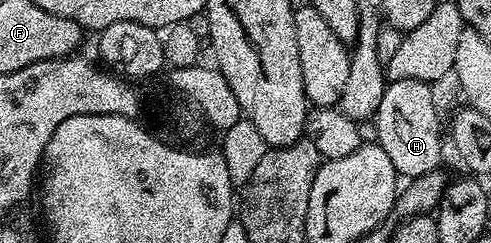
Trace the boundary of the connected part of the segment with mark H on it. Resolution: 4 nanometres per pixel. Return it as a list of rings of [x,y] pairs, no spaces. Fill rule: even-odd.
[[[396,80],[386,87],[380,108],[372,119],[378,129],[377,145],[388,152],[388,160],[403,179],[413,180],[439,169],[442,162],[442,122],[434,103],[431,83],[420,80]]]

